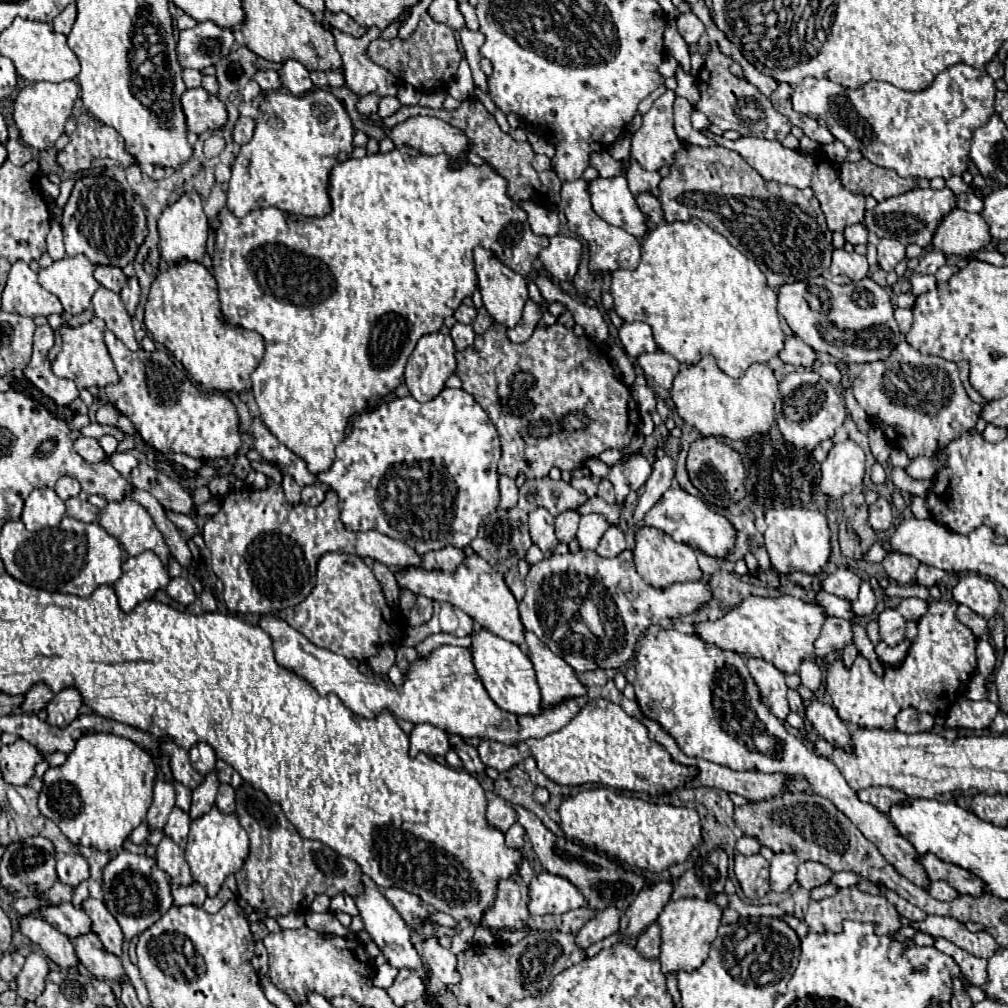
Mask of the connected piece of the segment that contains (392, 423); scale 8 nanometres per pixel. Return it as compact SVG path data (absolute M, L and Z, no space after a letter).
M444 388L440 392L440 396L436 396L430 402L416 402L412 396L406 398L394 398L388 404L378 406L376 410L366 410L362 414L356 414L352 418L352 430L350 436L346 436L346 440L336 448L336 460L330 466L330 470L318 474L318 480L326 486L330 486L336 494L338 494L338 506L340 506L340 520L344 524L346 530L350 532L368 532L368 530L378 530L382 534L386 534L388 538L394 540L402 540L408 546L412 546L418 554L426 554L432 550L440 550L446 546L454 546L454 548L464 548L468 546L474 536L478 534L478 526L482 522L482 518L486 518L492 510L496 510L498 502L500 502L500 492L498 492L498 464L500 458L500 440L498 440L498 432L494 428L494 424L490 422L488 414L480 408L480 404L474 402L474 398L464 392L464 390L452 390L452 388Z

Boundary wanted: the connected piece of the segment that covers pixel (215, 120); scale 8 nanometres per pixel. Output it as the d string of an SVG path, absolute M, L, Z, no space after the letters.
M192 88L182 94L182 110L186 114L188 130L194 134L202 134L206 130L222 128L226 124L226 108L204 88Z

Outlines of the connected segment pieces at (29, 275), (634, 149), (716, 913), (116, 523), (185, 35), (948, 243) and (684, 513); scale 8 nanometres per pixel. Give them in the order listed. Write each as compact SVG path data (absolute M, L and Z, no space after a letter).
M14 262L8 272L8 282L2 292L2 310L22 316L62 314L60 300L38 284L36 272L26 262Z
M666 90L644 114L642 126L632 136L630 156L644 170L670 166L674 154L680 150L680 140L674 132L674 100L676 92Z
M680 898L668 902L662 914L658 916L658 924L662 932L662 952L660 952L662 972L664 974L678 970L692 972L694 968L700 968L708 956L710 944L718 936L720 920L722 920L722 908L716 906L714 902L700 898Z
M122 498L120 502L110 500L98 514L100 526L110 532L126 548L130 556L138 556L144 550L152 550L164 564L168 562L168 548L158 528L150 520L150 514L134 500Z
M206 20L190 30L180 32L176 52L182 68L202 70L226 58L232 46L234 46L232 30Z
M954 208L948 212L934 232L932 244L942 250L946 256L970 256L978 252L990 242L990 234L986 232L986 222L980 214L970 214L966 210Z
M668 488L662 494L662 500L658 500L658 504L654 504L646 512L644 524L654 526L654 528L662 528L674 540L686 542L692 548L696 548L696 550L712 556L712 558L726 556L728 550L732 550L732 546L734 546L734 528L730 526L730 522L724 516L712 512L700 498L690 496L682 488Z

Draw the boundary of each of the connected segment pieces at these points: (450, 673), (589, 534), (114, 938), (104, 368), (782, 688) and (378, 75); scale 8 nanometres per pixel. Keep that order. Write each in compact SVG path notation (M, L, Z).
M274 614L262 616L260 626L266 628L266 632L270 632L272 636L278 664L298 672L302 678L314 684L314 688L322 696L330 692L336 694L346 704L346 708L350 708L354 714L360 714L364 718L374 718L380 710L390 710L396 718L410 720L414 724L428 722L446 732L460 734L462 738L478 736L482 740L516 744L518 740L542 738L550 732L558 732L588 702L588 694L570 696L556 706L540 708L540 712L534 716L532 714L518 716L512 712L504 712L492 702L492 698L482 686L480 676L474 670L472 654L468 648L444 644L432 650L426 658L418 656L414 662L410 662L410 668L404 676L404 684L394 686L386 676L363 674L344 656L338 656L330 650L314 646L298 630L290 628L284 620L278 620Z
M586 514L580 520L576 538L580 540L582 550L594 550L604 536L604 532L610 528L610 522L602 514Z
M86 898L82 902L82 910L90 916L92 932L100 938L102 946L110 954L120 956L122 954L122 930L118 928L118 922L114 920L114 916L110 916L106 906L100 900Z
M92 318L90 322L86 322L82 326L76 326L76 328L68 326L68 324L62 324L58 334L62 338L62 350L56 356L56 360L52 362L52 372L56 376L74 380L78 388L90 388L90 386L104 388L108 384L118 382L118 374L114 370L112 358L106 350L106 344L104 344L104 320Z
M748 658L748 670L754 676L762 696L766 698L766 704L770 704L772 712L784 722L786 714L790 712L786 698L788 686L784 684L784 674L764 658Z
M328 26L328 30L332 32L334 40L336 40L336 48L340 52L340 56L344 58L344 76L346 76L346 86L356 92L358 96L368 96L372 92L380 94L380 96L396 96L398 92L398 84L394 80L394 76L390 76L382 66L374 64L368 56L368 44L372 40L372 34L376 32L374 28L370 28L364 36L356 38L356 36L346 36L340 30L334 30L332 26Z

